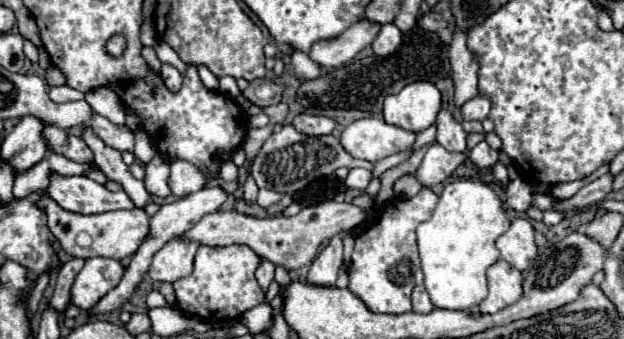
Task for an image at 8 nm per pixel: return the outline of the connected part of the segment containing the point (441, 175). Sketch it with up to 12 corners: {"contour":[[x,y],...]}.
{"contour":[[439,143],[427,149],[415,179],[435,187],[465,159]]}

